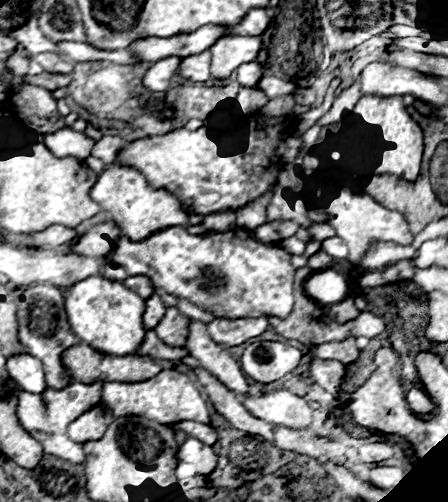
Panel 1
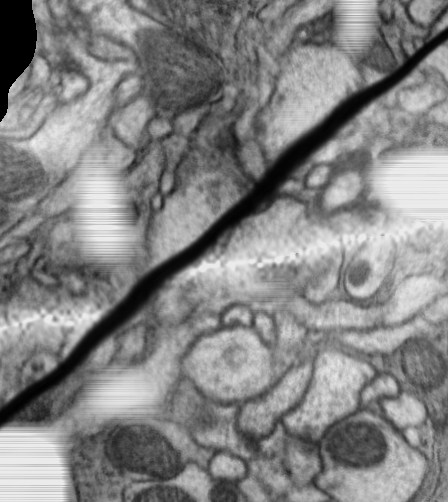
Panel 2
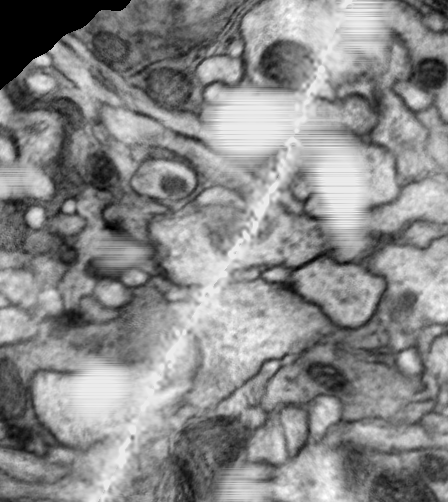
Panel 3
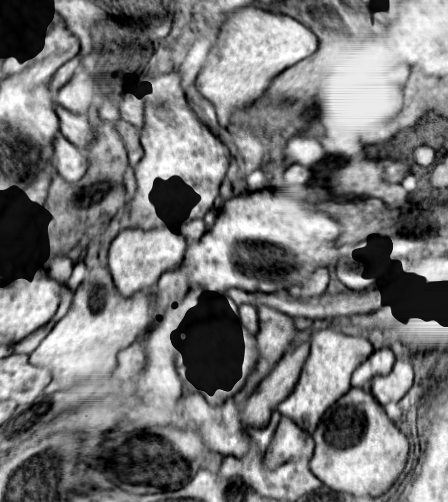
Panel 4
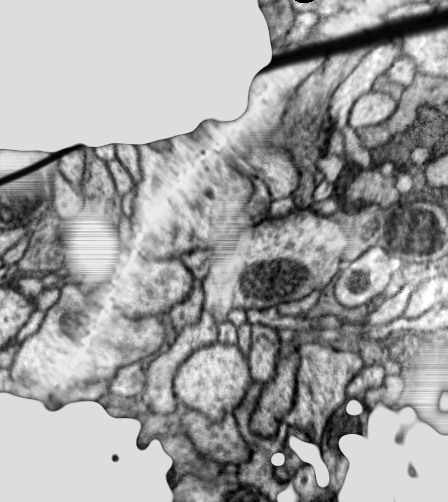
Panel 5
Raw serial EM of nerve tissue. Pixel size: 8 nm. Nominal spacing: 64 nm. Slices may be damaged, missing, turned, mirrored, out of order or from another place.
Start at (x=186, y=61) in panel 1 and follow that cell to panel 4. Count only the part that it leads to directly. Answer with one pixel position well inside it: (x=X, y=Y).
(x=76, y=128)

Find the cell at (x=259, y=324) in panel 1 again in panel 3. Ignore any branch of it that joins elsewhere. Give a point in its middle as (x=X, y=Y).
(x=216, y=195)

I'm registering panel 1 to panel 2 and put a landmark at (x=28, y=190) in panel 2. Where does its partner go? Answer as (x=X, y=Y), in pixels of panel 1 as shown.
(x=115, y=23)

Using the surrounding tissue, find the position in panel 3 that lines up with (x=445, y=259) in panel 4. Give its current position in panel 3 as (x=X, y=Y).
(x=101, y=118)

